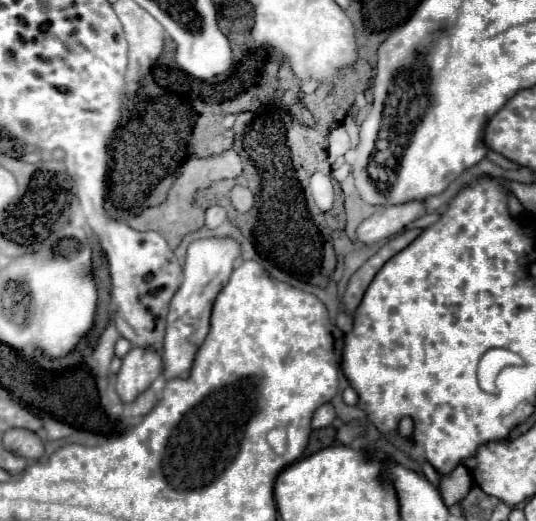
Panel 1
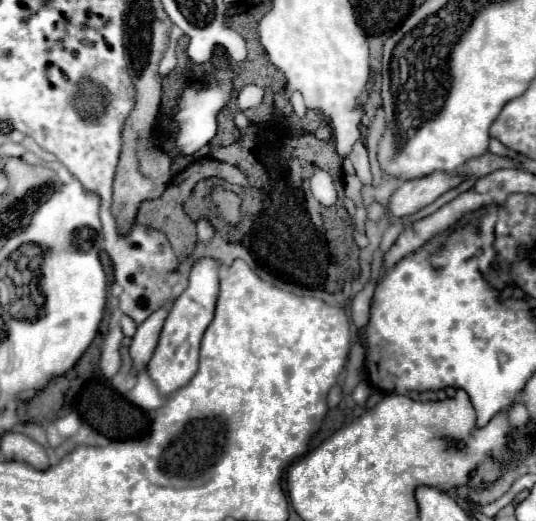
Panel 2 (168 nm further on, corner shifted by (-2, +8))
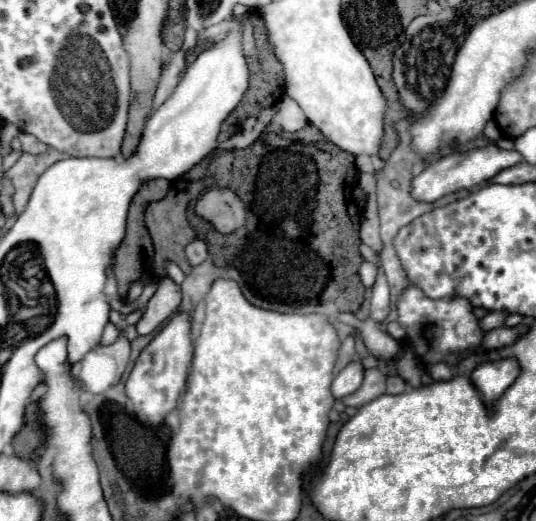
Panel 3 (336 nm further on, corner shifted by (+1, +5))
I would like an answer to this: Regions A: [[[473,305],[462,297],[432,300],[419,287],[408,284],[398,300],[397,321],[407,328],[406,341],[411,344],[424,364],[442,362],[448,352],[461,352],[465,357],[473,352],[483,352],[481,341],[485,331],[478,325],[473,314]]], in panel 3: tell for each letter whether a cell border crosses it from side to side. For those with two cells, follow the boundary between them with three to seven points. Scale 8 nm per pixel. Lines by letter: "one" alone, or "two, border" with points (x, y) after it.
A: one

